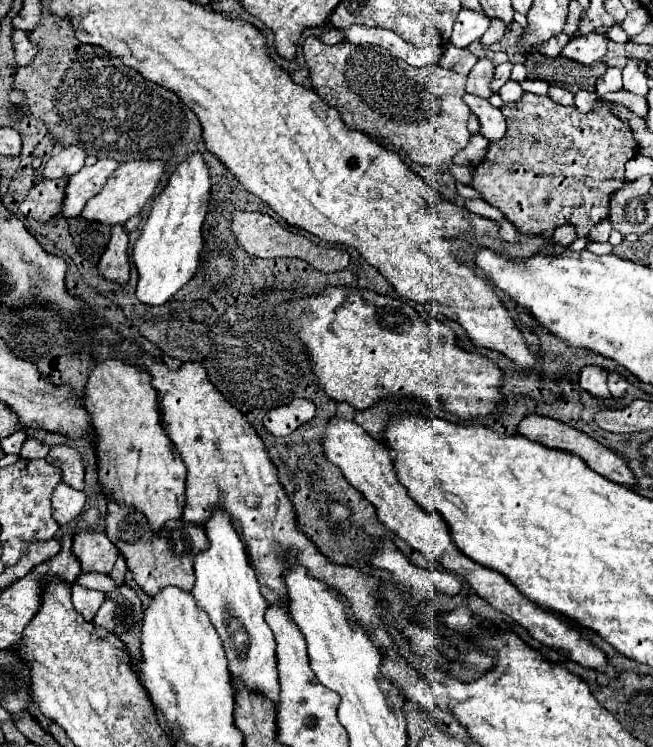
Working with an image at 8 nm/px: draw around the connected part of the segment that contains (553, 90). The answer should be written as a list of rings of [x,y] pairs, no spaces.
[[[556,85],[550,86],[548,96],[558,104],[565,106],[574,104],[574,94]]]

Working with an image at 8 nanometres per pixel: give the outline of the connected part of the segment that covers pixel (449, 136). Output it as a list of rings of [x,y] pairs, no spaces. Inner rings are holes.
[[[310,36],[304,42],[304,60],[310,72],[312,90],[332,108],[340,112],[340,118],[352,128],[358,130],[386,148],[394,152],[404,152],[412,162],[424,166],[442,166],[450,164],[452,158],[466,148],[470,132],[468,132],[468,116],[470,108],[462,102],[466,76],[456,74],[454,70],[442,68],[440,64],[414,68],[396,56],[390,56],[384,48],[378,46],[354,46],[348,42],[340,42],[328,46],[318,38]]]

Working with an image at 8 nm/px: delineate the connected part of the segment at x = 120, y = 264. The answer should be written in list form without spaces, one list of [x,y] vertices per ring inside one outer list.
[[[114,226],[112,228],[112,238],[98,262],[98,270],[104,278],[126,284],[128,282],[128,232],[124,226]]]

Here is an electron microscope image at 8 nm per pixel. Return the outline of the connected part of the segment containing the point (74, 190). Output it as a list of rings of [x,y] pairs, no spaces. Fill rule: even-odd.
[[[98,160],[94,166],[84,166],[78,174],[70,176],[62,216],[64,218],[78,216],[86,206],[86,200],[96,196],[104,188],[106,178],[112,176],[116,168],[118,168],[116,160]]]

